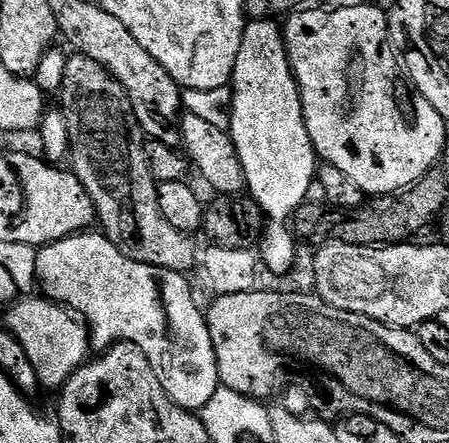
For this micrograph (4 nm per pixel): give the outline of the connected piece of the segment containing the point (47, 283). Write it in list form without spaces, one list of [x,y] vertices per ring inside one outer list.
[[[101,232],[73,234],[70,238],[53,242],[51,246],[41,247],[38,250],[36,272],[37,285],[40,290],[42,286],[41,293],[45,297],[65,304],[89,323],[88,333],[95,351],[101,352],[113,346],[115,342],[136,344],[150,357],[150,363],[155,368],[160,367],[164,388],[177,406],[191,412],[201,412],[208,400],[212,400],[220,385],[216,352],[212,336],[208,332],[203,307],[198,307],[198,302],[186,283],[185,273],[140,264],[136,260],[126,258]]]

